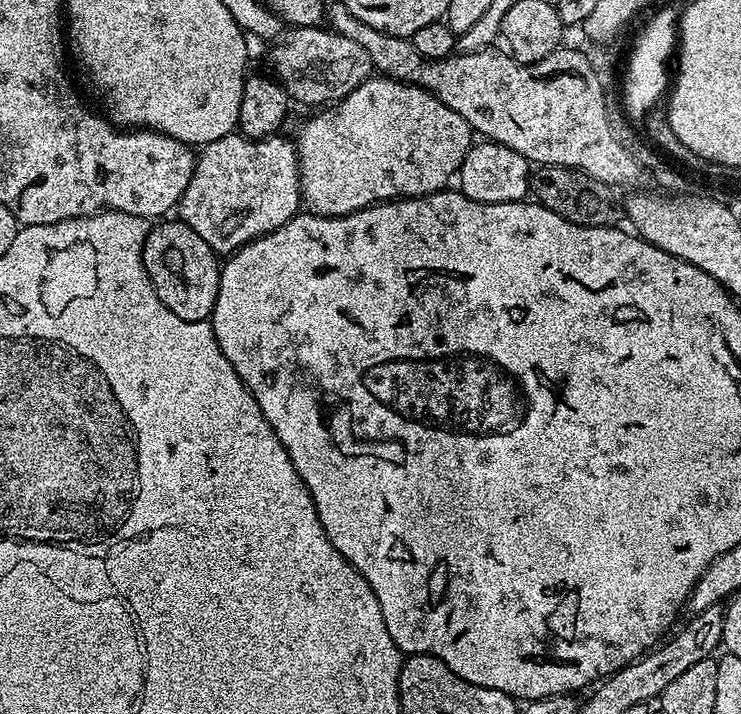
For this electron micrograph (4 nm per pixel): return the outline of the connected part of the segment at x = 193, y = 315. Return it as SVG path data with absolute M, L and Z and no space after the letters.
M164 218L149 227L144 243L144 265L158 298L178 318L198 322L211 317L218 298L222 264L214 249L206 246L183 220Z

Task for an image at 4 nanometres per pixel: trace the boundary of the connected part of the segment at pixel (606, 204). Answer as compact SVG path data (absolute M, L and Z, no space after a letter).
M557 164L537 167L530 176L530 192L535 203L554 210L554 214L562 218L578 221L582 226L619 228L626 216L625 205L621 201L619 204L612 193L615 192L613 185L598 182L598 178L577 168L563 168Z

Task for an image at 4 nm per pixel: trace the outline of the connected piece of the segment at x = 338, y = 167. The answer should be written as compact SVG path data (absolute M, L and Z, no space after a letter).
M376 74L364 80L344 100L335 101L334 106L327 110L320 110L317 116L312 116L300 128L300 133L294 136L294 155L300 163L300 198L303 207L317 216L345 216L357 212L377 202L387 202L401 198L415 198L417 196L432 196L436 192L445 191L448 184L453 183L454 177L459 173L462 162L466 158L468 149L474 143L474 131L461 114L455 113L449 106L444 105L438 97L433 96L424 88L414 84L389 79L385 75Z

